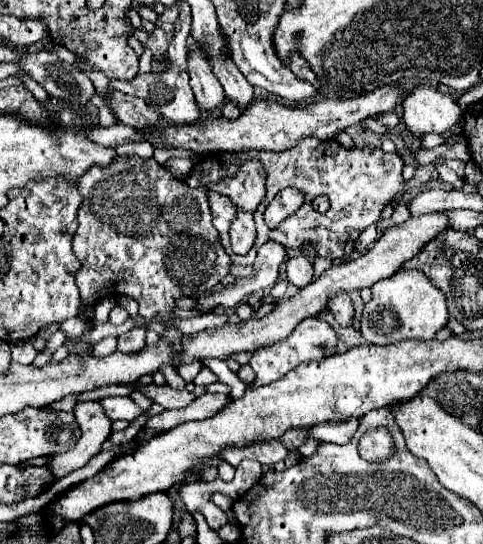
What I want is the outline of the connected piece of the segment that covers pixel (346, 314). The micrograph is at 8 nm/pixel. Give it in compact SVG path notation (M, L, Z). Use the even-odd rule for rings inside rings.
M339 291L337 295L333 295L333 299L329 299L329 307L327 309L335 315L337 323L341 323L343 327L351 325L355 307L353 307L353 303L351 303L351 299L349 299L349 295L345 291Z

